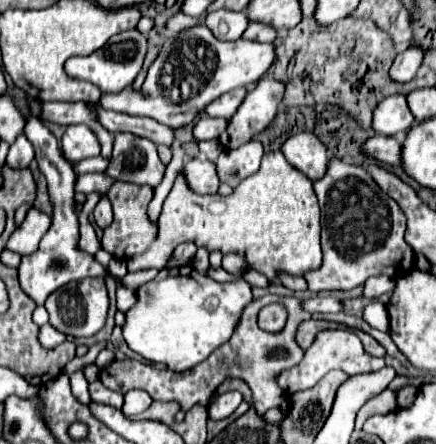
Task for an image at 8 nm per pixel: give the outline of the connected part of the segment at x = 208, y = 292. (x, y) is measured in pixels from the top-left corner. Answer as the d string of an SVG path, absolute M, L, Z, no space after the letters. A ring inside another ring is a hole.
M181 267L181 269L187 269L189 273L175 275L175 273L165 271L165 275L161 273L153 281L141 285L137 289L137 303L125 313L125 323L123 323L123 339L135 353L139 353L143 359L147 359L151 363L167 365L171 371L177 371L177 373L193 369L195 365L205 361L217 347L227 343L241 319L243 309L253 299L251 285L243 277L237 279L237 277L229 275L223 267L217 267L217 269L209 267L207 275L211 279L197 273L193 267Z

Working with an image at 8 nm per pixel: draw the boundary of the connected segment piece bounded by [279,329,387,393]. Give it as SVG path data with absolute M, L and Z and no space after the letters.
M335 329L335 331L321 331L315 339L315 343L305 351L305 359L301 361L301 365L285 371L279 375L279 385L283 391L287 393L297 393L297 391L305 391L305 389L311 389L315 387L321 377L325 377L327 371L331 369L341 369L349 375L359 375L359 373L373 373L373 371L379 371L383 369L387 363L385 359L381 357L371 357L363 351L361 347L361 341L359 337L353 333L353 331L341 331L341 329Z

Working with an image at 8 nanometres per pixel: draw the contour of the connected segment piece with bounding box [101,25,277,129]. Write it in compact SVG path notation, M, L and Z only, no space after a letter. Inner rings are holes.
M197 25L181 31L175 39L163 43L167 57L159 57L147 73L147 79L139 91L125 87L119 93L105 93L101 107L121 111L137 117L151 117L157 123L179 129L189 125L205 107L223 93L257 83L267 69L275 63L275 45L249 39L219 41L207 25Z

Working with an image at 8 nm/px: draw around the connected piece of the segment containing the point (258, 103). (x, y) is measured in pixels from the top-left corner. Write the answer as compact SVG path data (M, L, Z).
M263 77L255 89L249 91L241 109L229 119L229 129L221 137L225 149L237 149L251 141L257 133L267 129L275 119L277 107L285 95L285 83L273 77Z

